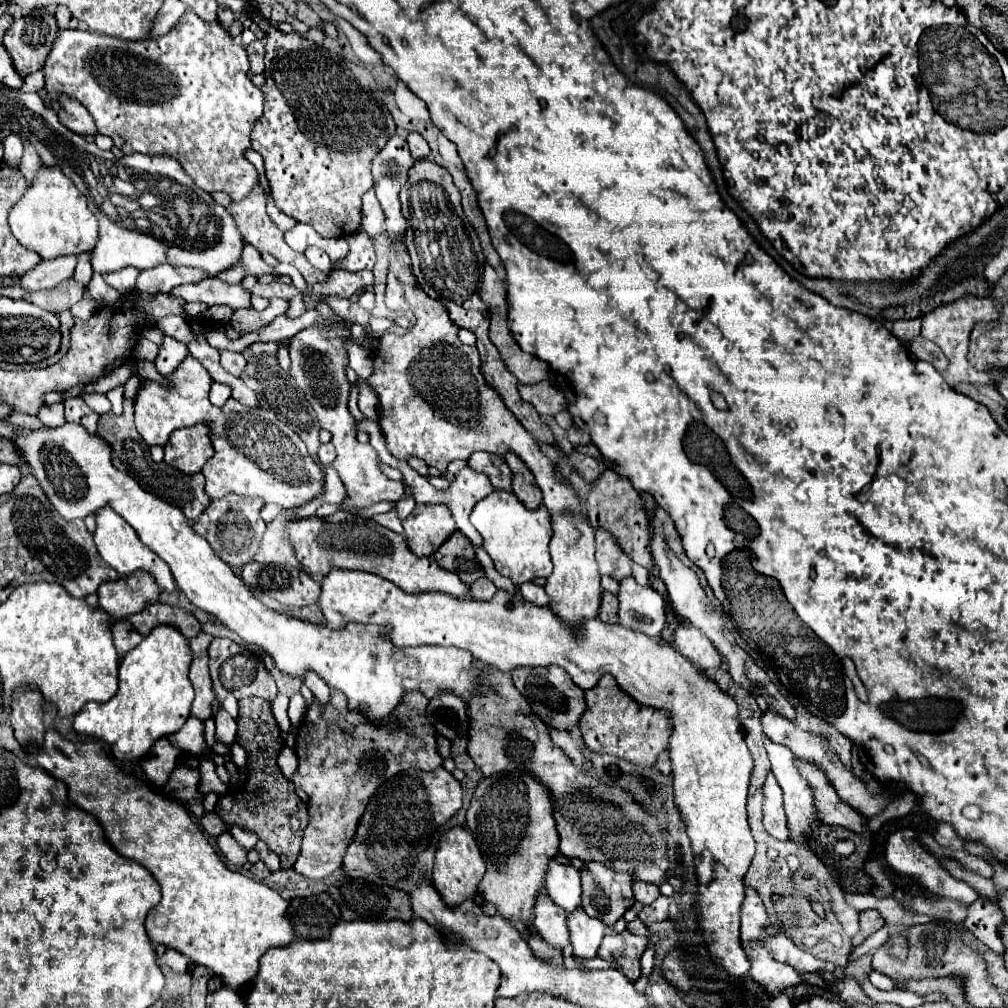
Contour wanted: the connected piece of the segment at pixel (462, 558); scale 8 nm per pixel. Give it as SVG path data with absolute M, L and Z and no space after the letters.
M454 532L434 554L434 560L444 568L460 576L464 584L472 584L474 580L484 576L484 568L474 556L472 542L462 536L462 532Z

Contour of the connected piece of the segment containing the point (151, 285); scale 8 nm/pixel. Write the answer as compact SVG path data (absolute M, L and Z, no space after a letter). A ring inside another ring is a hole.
M160 264L156 268L148 268L140 272L136 280L136 290L154 296L160 292L170 292L176 286L198 282L204 278L208 276L204 276L204 272L200 272L198 268L176 268L170 264Z

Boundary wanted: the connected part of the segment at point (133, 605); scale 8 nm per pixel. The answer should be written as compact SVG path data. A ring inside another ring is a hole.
M134 572L116 582L104 582L98 588L98 604L114 618L128 618L142 612L158 600L160 588L152 584L146 572Z

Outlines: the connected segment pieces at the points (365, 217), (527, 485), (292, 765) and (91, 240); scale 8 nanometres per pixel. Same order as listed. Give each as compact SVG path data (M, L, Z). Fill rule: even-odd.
M372 190L366 192L362 196L362 228L366 230L366 234L370 238L374 238L374 236L382 234L384 222L386 222L386 216L384 216L380 202L376 200L374 192Z
M508 452L508 456L504 458L512 470L512 492L528 510L538 508L542 504L542 492L536 486L532 472L526 468L526 464L518 456L512 456L512 452Z
M282 748L280 750L280 756L278 756L278 766L282 770L282 774L286 776L286 780L292 780L292 776L296 774L296 768L298 768L298 758L294 754L292 748Z
M40 168L32 186L28 186L22 200L10 210L10 228L16 240L24 248L40 254L42 260L82 254L92 250L98 242L98 220L88 210L86 196L60 172L60 168Z

